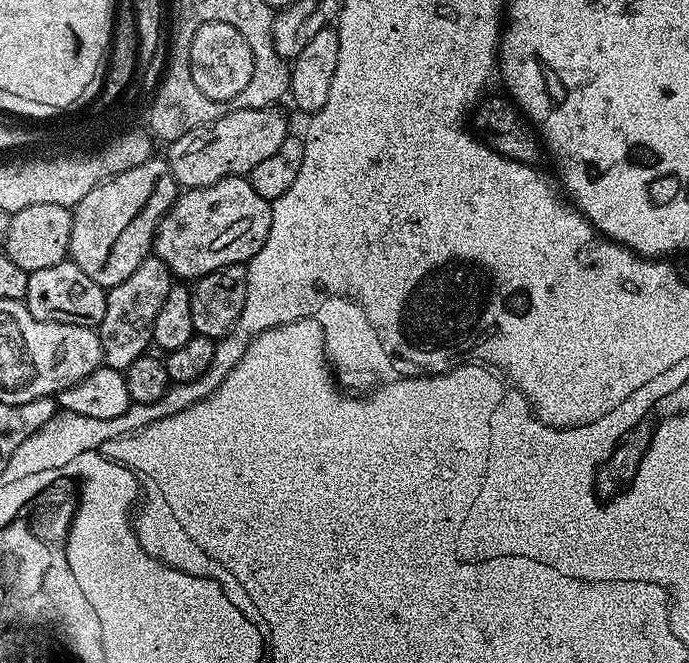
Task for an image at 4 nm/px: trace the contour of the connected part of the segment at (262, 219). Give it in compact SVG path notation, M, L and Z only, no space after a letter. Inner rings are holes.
M228 176L225 180L220 180L205 188L189 188L181 191L176 201L170 206L170 210L156 225L152 252L159 260L166 262L173 277L184 282L195 282L222 266L244 264L251 260L266 242L266 234L270 234L271 221L271 203L266 198L262 198L258 190L254 190L251 179L243 176Z

